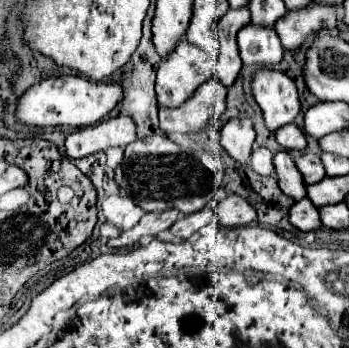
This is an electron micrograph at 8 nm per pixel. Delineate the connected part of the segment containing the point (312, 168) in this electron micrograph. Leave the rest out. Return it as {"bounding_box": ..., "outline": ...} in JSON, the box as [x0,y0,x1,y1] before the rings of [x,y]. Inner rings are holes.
{"bounding_box":[296,155,326,185],"outline":[[[300,155],[296,159],[296,167],[300,169],[306,185],[314,185],[318,181],[322,181],[322,177],[326,177],[326,169],[322,169],[322,159],[318,155]]]}

